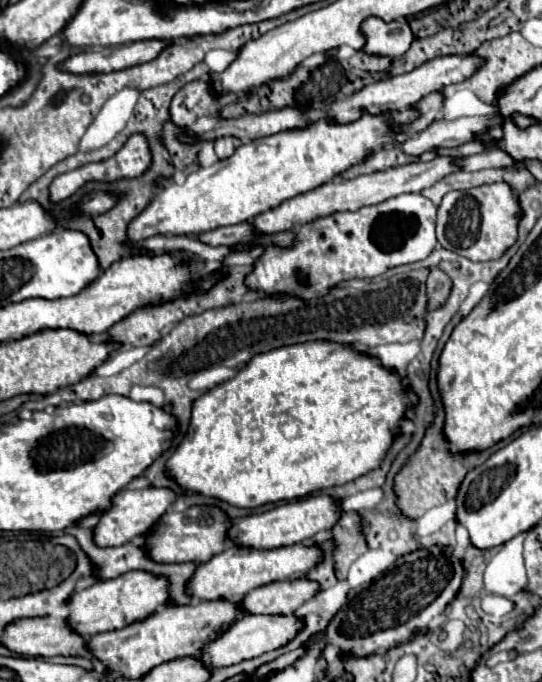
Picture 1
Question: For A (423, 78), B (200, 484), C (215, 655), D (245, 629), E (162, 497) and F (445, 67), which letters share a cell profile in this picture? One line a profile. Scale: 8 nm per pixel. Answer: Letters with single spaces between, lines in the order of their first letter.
A F
B
C D
E

